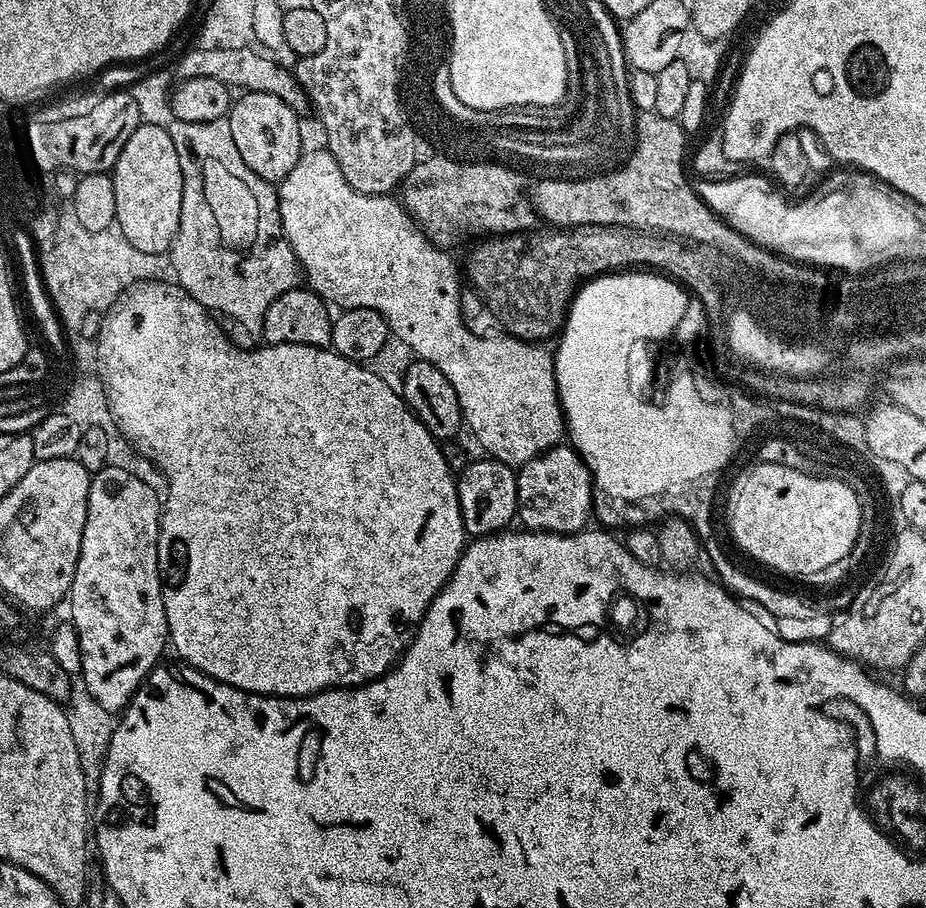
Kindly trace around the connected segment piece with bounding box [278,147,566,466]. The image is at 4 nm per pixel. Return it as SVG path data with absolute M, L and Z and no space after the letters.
M323 147L320 148L314 149L313 152L305 151L301 155L299 162L294 166L294 170L290 170L290 174L286 174L286 178L279 181L278 184L280 225L284 227L284 237L290 242L290 246L296 255L296 260L300 263L300 270L307 287L318 293L329 305L335 306L337 304L337 309L340 310L346 308L378 310L378 314L382 314L386 318L389 333L395 339L406 342L406 346L410 346L413 357L438 366L438 370L442 370L442 374L446 374L450 386L454 386L454 394L458 394L458 406L462 406L462 414L464 415L464 424L467 431L468 428L472 431L473 438L488 451L485 453L491 459L500 460L503 464L519 466L530 462L530 458L534 458L539 452L545 452L547 448L555 448L557 444L565 439L566 421L564 419L564 410L560 407L560 392L556 388L556 357L553 349L551 347L549 349L544 348L548 346L540 342L519 340L518 337L507 334L499 334L500 336L475 336L464 325L464 316L460 313L460 278L462 280L462 272L459 267L456 269L456 264L452 261L451 255L453 253L432 244L428 240L424 229L416 223L411 213L407 211L395 195L367 196L358 190L354 190L354 186L350 186L350 182L346 182L338 162L332 157L331 152Z

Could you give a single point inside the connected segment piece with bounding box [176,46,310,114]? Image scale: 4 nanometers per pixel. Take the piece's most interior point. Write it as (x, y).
(243, 68)

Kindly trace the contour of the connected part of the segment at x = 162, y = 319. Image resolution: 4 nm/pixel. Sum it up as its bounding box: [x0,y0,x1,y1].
[94,278,466,697]

